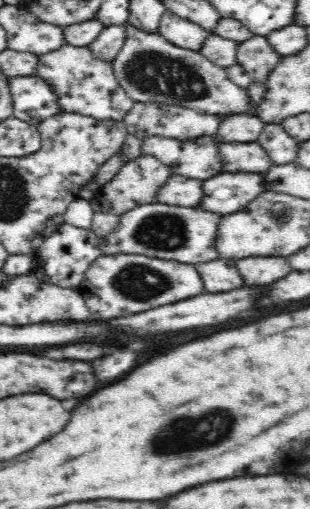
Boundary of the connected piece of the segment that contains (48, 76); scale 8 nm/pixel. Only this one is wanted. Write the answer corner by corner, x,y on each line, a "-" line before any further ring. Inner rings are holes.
65,44
60,49
37,57
33,76
43,78
57,94
60,111
94,117
96,121
123,121
134,101
127,97
115,74
112,62
95,58
88,47

